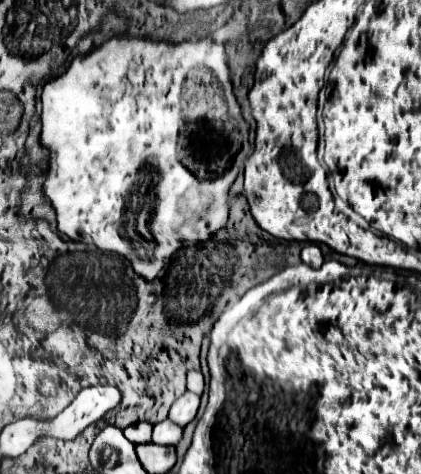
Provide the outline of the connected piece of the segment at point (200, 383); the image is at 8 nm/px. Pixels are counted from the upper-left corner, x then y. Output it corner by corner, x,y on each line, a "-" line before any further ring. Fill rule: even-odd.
194,369
188,371
186,385
188,385
188,391
202,395
202,391
204,391
204,375
202,375
202,371
194,371

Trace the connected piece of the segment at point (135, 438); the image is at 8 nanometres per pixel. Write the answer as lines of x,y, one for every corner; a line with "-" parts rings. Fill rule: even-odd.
148,421
134,423
134,425
130,425
130,427
124,429
124,435
126,435
134,445
150,443
150,441
152,441
152,423
148,423

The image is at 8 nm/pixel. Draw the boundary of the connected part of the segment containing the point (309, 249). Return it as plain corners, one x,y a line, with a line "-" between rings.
306,245
302,249
302,263
306,263
312,269
320,269
320,265
324,263
322,259
322,251
316,245

